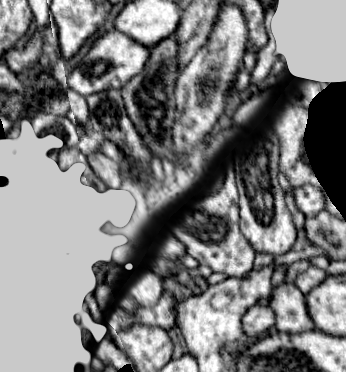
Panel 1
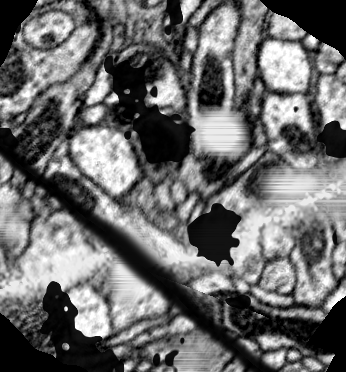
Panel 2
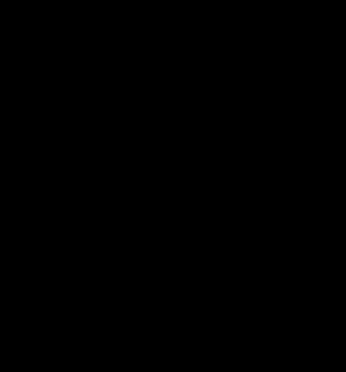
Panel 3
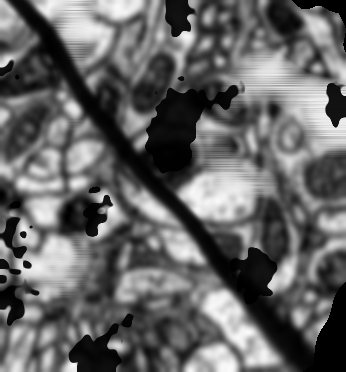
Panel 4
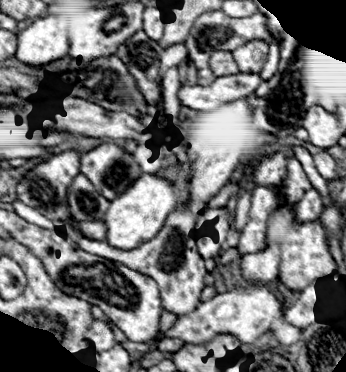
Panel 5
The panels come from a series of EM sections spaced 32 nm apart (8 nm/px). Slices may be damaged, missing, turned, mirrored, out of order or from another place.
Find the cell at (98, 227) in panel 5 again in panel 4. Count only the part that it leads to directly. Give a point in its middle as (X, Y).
(249, 165)

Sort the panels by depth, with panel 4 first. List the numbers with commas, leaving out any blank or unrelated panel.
4, 2, 1, 5

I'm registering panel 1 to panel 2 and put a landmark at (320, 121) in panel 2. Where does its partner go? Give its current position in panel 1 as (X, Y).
(90, 40)

